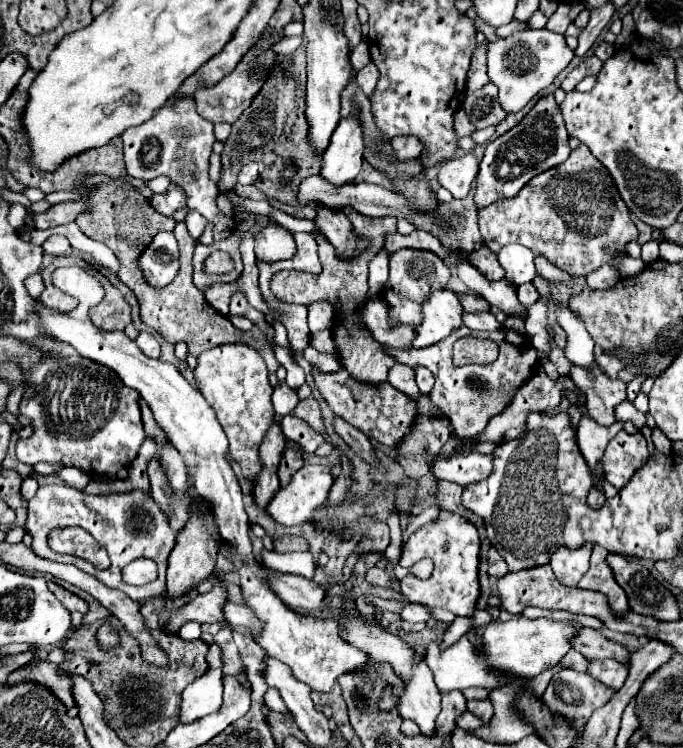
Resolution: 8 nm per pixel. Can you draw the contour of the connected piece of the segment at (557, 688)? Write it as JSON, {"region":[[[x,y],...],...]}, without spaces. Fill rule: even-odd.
{"region":[[[562,669],[552,677],[544,693],[544,703],[552,711],[572,719],[580,731],[588,723],[588,717],[592,717],[600,705],[606,705],[610,701],[612,693],[612,689],[594,677],[588,677],[588,673]]]}

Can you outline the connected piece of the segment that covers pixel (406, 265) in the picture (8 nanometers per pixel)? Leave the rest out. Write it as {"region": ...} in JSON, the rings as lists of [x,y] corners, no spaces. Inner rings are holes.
{"region":[[[400,249],[390,255],[390,279],[384,285],[388,307],[390,307],[390,319],[392,323],[406,323],[406,325],[420,325],[422,321],[422,305],[424,301],[440,291],[446,289],[446,283],[450,279],[450,269],[444,265],[444,261],[430,253],[430,251],[412,251],[412,249]]]}

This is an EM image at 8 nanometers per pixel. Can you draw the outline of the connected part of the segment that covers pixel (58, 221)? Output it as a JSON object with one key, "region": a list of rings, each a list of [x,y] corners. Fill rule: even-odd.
{"region":[[[66,201],[60,205],[50,207],[46,213],[34,213],[34,227],[36,229],[48,229],[70,223],[76,219],[76,215],[84,211],[84,201]]]}

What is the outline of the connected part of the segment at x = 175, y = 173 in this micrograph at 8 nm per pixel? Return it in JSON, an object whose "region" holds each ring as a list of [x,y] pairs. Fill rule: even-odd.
{"region":[[[192,97],[172,99],[146,123],[126,129],[122,133],[122,141],[124,161],[130,177],[154,179],[160,175],[168,175],[172,183],[180,185],[186,191],[188,207],[200,211],[210,223],[214,223],[214,241],[222,241],[224,237],[228,237],[234,221],[216,209],[214,201],[218,197],[218,187],[208,177],[208,159],[216,141],[214,123],[196,113],[196,103]]]}

